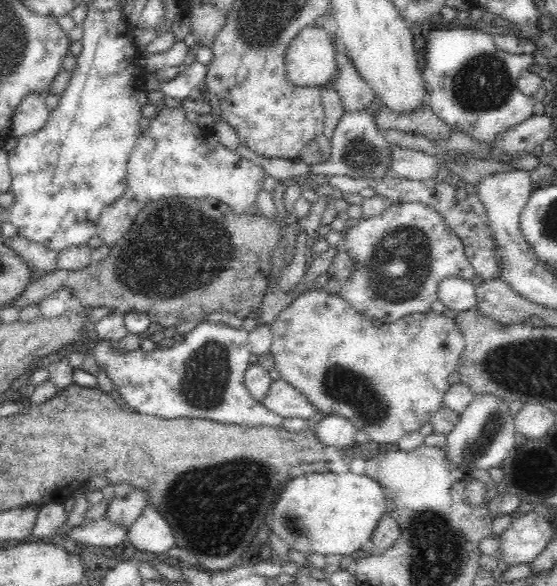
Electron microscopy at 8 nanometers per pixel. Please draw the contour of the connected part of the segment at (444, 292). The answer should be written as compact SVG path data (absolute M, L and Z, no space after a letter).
M455 276L437 282L437 299L454 314L469 310L477 304L471 279L465 280Z

